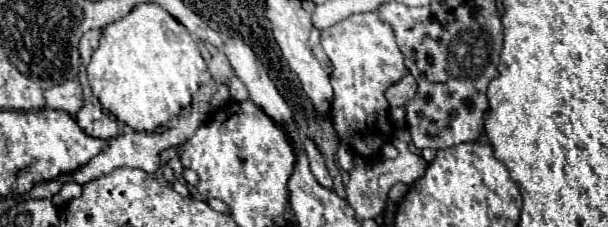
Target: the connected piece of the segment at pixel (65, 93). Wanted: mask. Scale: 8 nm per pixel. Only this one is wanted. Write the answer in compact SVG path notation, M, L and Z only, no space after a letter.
M79 81L61 83L45 91L45 99L49 109L61 109L61 111L67 111L69 115L75 115L83 107L83 89Z

